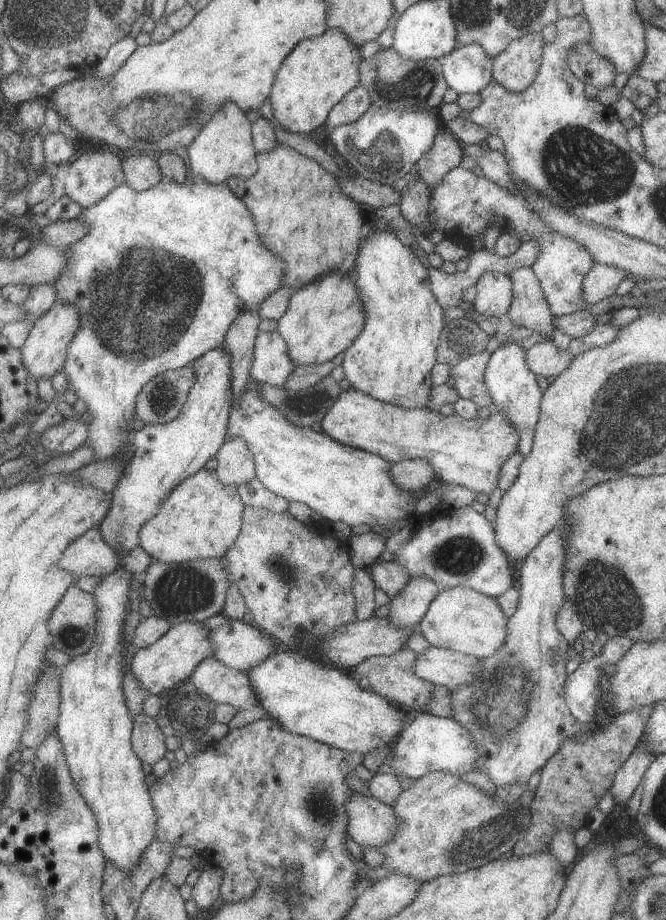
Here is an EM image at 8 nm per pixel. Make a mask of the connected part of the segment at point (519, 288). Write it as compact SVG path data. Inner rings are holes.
M533 267L518 268L509 278L513 285L513 298L508 314L514 327L538 332L549 341L554 332L555 317Z

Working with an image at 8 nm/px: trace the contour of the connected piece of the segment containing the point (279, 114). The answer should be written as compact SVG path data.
M328 29L317 38L302 40L292 50L276 72L270 102L274 118L290 133L308 135L324 123L329 113L360 81L358 67L363 60L361 50L340 30Z

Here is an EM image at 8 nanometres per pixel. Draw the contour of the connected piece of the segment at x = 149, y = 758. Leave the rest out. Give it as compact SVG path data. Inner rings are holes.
M140 712L140 714L136 714L134 724L131 744L140 760L152 765L165 758L167 752L166 737L160 730L156 718L146 716L146 714Z

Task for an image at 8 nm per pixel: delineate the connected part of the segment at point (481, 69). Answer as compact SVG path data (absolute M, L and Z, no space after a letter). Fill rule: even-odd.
M480 44L458 47L440 62L447 86L458 95L481 92L493 80L493 59Z

